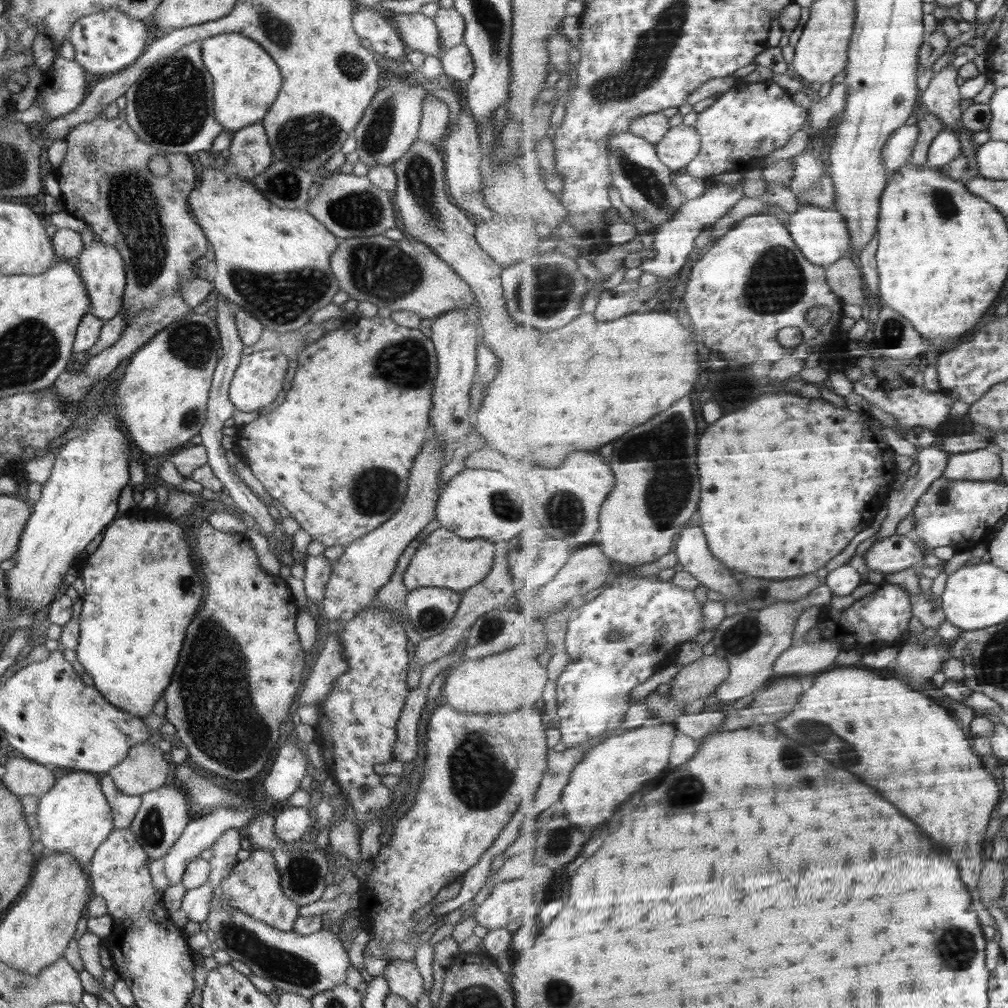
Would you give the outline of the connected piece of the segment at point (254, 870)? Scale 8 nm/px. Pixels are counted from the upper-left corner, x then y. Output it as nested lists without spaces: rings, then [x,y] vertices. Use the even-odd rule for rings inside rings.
[[[253,850],[249,858],[238,861],[232,872],[219,884],[213,893],[211,909],[214,904],[229,904],[244,914],[251,916],[254,920],[259,920],[273,926],[282,932],[293,930],[295,920],[299,916],[299,908],[294,904],[280,886],[280,873],[275,865],[275,858],[271,850]]]

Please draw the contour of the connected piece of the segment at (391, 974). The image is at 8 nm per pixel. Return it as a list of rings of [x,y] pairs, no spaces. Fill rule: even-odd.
[[[393,960],[385,966],[383,975],[392,994],[405,998],[411,1005],[416,1005],[425,986],[423,978],[412,960]]]

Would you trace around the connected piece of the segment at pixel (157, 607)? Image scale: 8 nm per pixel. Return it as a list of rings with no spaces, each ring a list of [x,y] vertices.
[[[127,515],[126,517],[114,519],[105,528],[102,538],[96,551],[86,560],[86,566],[80,570],[86,590],[76,610],[76,619],[79,621],[79,643],[76,649],[77,660],[93,678],[94,688],[104,696],[105,700],[108,700],[116,708],[143,719],[152,713],[153,707],[164,694],[164,688],[170,684],[170,678],[174,674],[174,668],[176,668],[176,662],[178,662],[178,656],[180,656],[180,650],[182,650],[182,644],[184,644],[186,628],[194,620],[194,616],[198,612],[198,606],[200,606],[200,600],[202,600],[202,578],[198,576],[198,572],[194,570],[194,564],[192,564],[194,556],[188,543],[189,536],[184,532],[184,528],[175,521],[164,519],[149,520],[148,518],[140,520],[134,516]]]

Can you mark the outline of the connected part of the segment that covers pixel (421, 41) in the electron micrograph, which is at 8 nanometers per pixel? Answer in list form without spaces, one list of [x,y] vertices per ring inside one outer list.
[[[383,9],[383,12],[398,30],[399,37],[406,47],[423,52],[425,55],[442,56],[444,50],[441,48],[440,33],[432,17],[426,17],[419,11],[405,14]]]

